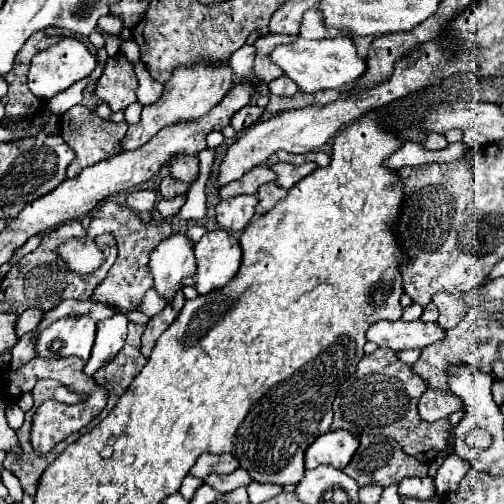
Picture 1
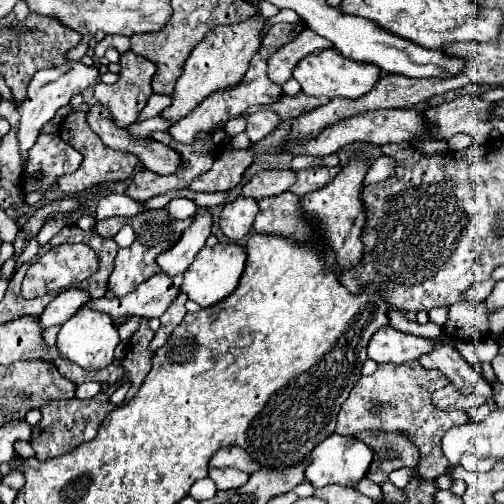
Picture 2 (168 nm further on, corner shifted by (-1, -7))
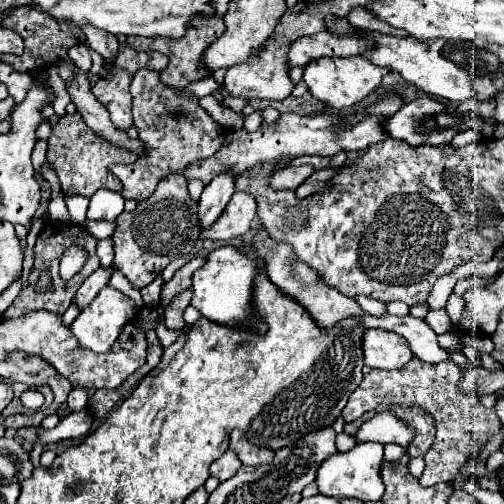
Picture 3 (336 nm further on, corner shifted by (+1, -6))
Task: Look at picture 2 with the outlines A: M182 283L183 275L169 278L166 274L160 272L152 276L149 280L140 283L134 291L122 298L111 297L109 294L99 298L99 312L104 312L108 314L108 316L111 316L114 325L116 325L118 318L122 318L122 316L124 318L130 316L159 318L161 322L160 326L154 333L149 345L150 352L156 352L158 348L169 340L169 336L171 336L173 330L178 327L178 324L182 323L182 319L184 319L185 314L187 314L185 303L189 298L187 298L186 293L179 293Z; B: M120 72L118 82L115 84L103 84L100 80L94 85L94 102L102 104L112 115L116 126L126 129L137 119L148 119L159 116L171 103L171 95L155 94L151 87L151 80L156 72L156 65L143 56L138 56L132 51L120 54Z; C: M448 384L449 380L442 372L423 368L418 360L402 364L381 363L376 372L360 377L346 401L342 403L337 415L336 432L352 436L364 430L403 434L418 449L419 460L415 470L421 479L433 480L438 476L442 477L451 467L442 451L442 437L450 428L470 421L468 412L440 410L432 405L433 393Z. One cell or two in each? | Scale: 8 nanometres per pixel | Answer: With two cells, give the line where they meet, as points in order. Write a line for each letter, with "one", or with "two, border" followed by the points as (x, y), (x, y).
A: two, border (179, 293), (169, 305), (159, 317)
B: two, border (152, 92), (139, 112), (139, 118)
C: one

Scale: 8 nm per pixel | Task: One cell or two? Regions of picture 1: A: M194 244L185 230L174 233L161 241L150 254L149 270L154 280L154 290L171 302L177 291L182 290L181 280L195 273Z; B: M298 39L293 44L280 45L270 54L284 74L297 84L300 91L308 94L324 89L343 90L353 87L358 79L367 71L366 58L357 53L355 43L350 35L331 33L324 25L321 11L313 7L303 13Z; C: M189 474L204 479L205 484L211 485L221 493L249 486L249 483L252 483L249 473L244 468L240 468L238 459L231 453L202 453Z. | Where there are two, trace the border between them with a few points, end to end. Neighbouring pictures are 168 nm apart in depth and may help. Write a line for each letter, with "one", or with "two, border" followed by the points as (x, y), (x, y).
A: one
B: two, border (331, 34), (315, 40), (299, 36)
C: two, border (239, 468), (235, 468), (225, 474), (211, 472), (204, 480)

